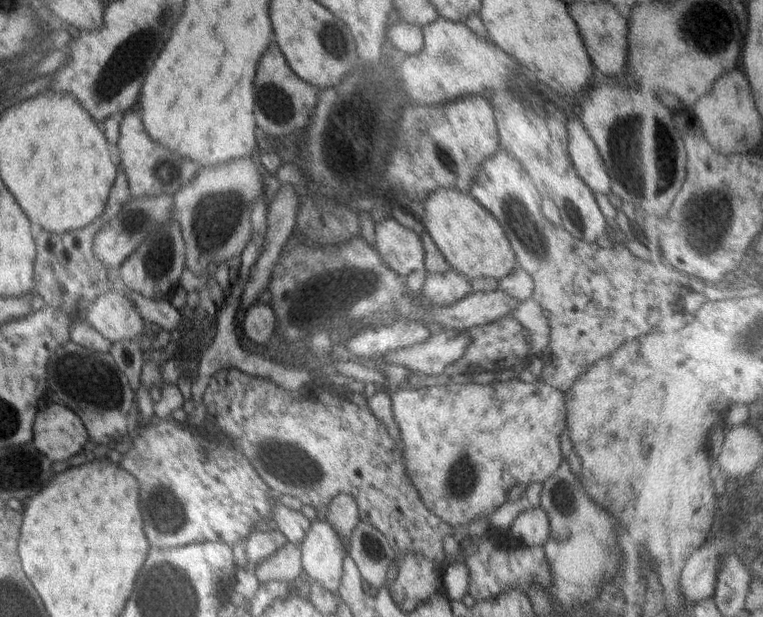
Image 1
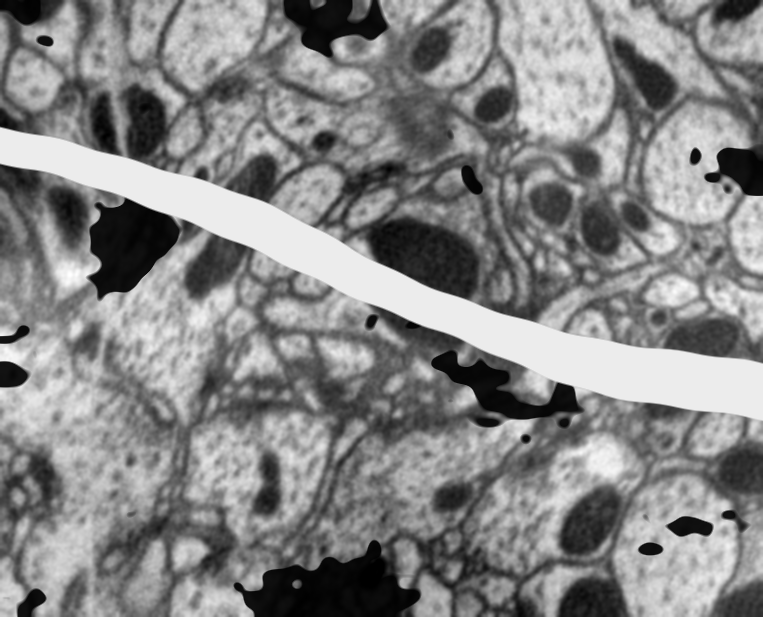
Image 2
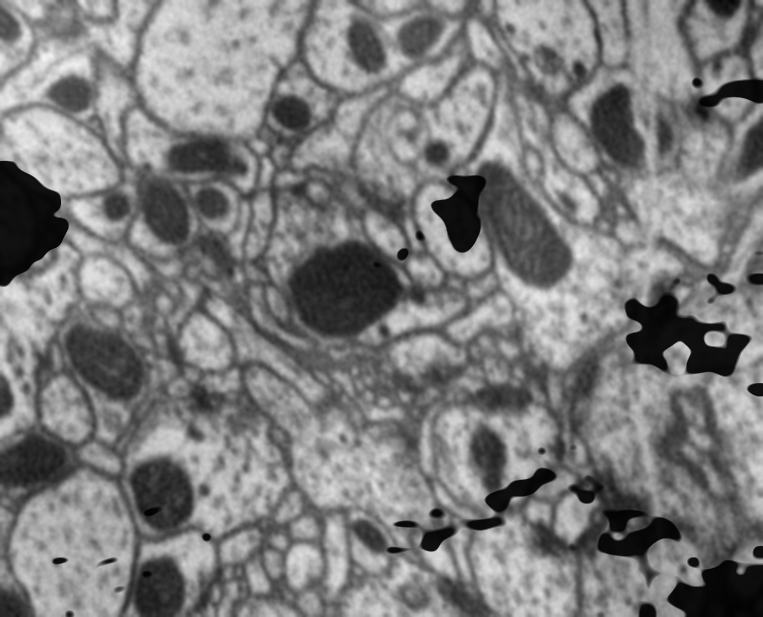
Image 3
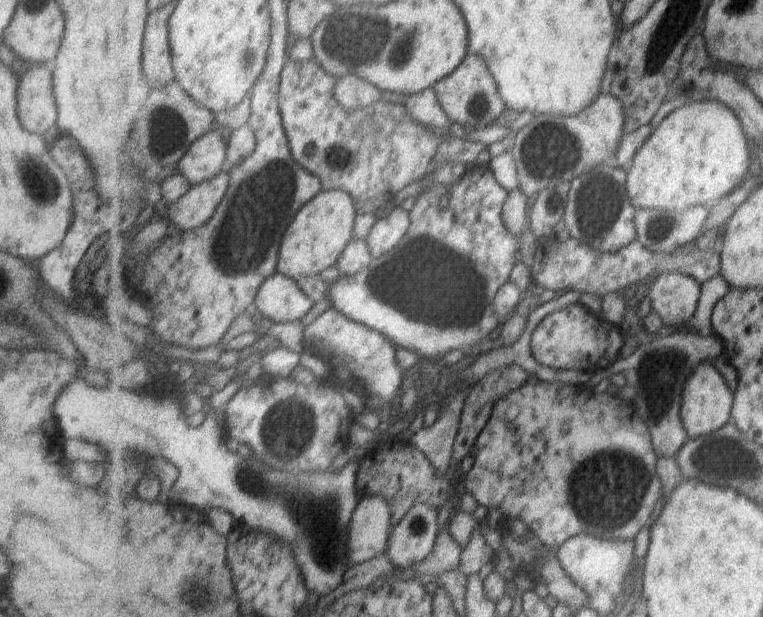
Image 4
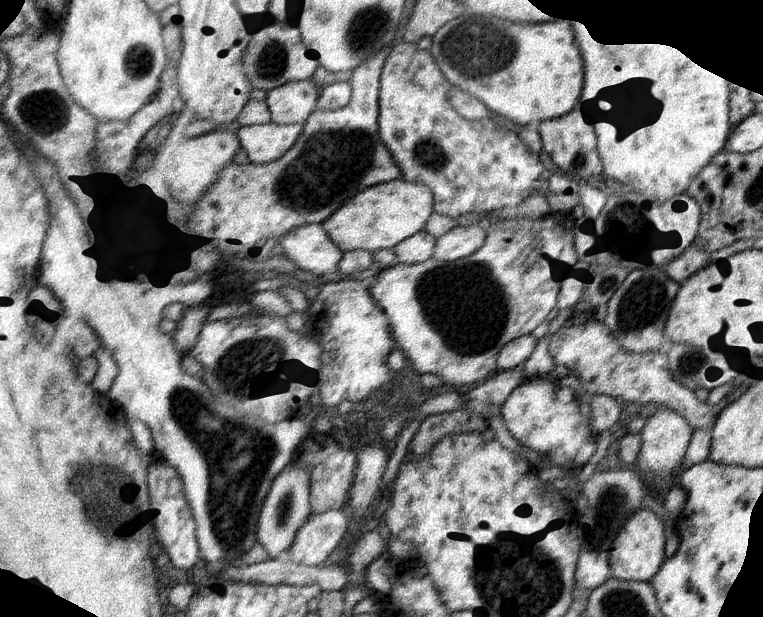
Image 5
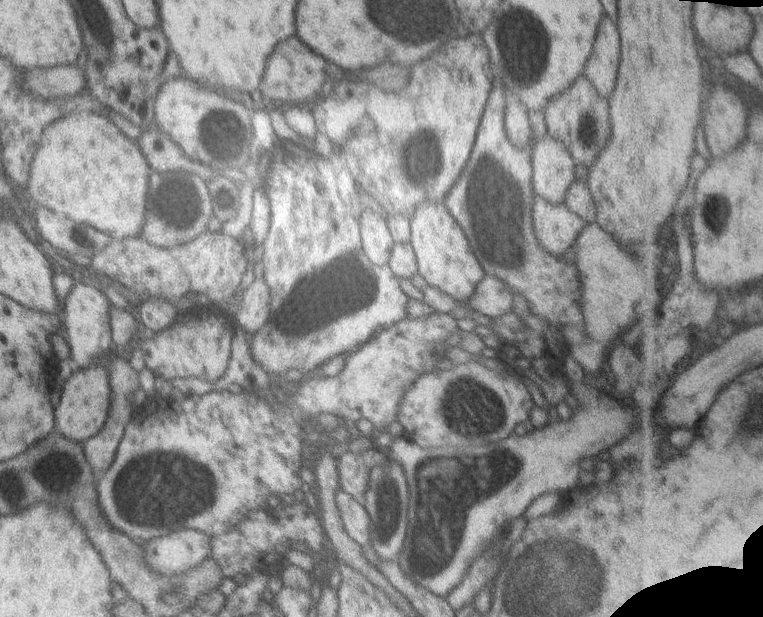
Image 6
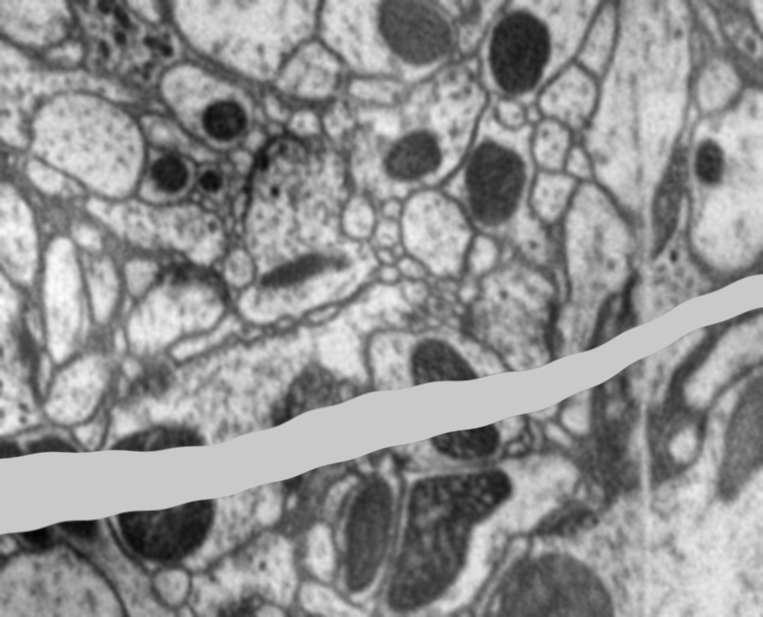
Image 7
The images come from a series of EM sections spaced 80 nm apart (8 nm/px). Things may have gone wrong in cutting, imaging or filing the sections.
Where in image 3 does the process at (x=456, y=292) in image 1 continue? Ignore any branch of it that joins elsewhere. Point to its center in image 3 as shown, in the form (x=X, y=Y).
(x=423, y=270)

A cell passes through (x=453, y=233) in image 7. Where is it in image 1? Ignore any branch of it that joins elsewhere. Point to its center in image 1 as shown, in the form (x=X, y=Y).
(x=477, y=245)

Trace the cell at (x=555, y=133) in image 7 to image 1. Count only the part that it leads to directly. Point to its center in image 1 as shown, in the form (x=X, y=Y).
(x=585, y=156)

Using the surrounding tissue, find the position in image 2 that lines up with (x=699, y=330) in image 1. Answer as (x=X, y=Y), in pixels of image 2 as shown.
(x=64, y=380)

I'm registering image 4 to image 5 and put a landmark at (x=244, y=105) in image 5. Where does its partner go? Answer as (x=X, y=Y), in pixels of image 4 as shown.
(x=163, y=186)

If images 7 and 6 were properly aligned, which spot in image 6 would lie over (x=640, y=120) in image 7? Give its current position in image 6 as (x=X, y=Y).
(x=645, y=165)

